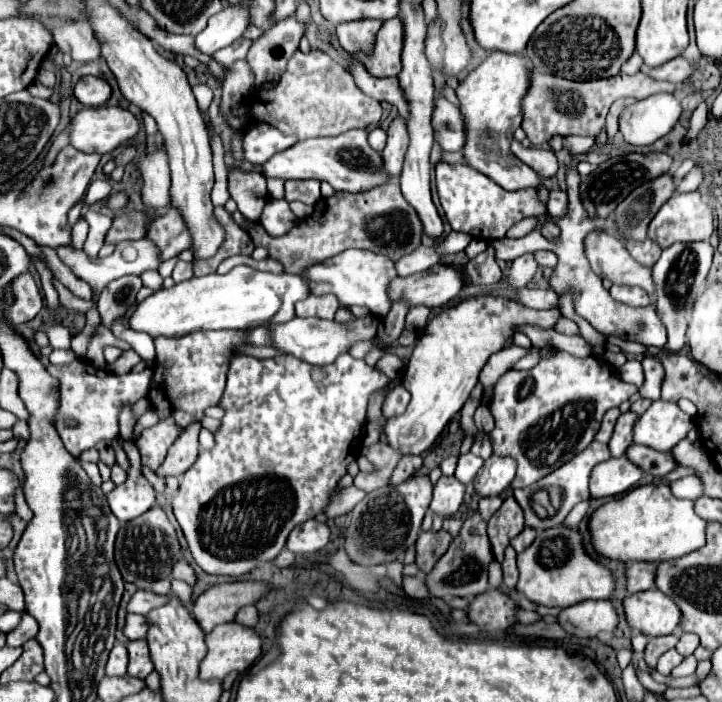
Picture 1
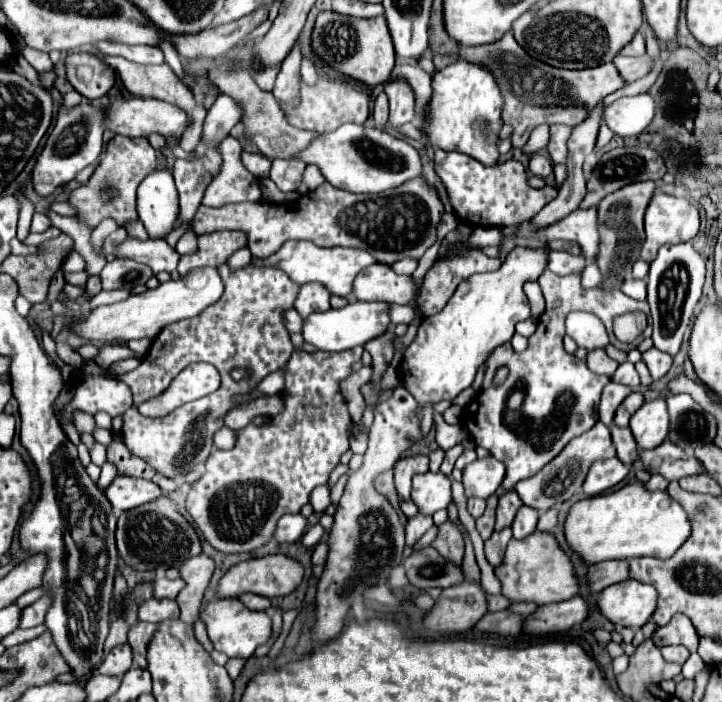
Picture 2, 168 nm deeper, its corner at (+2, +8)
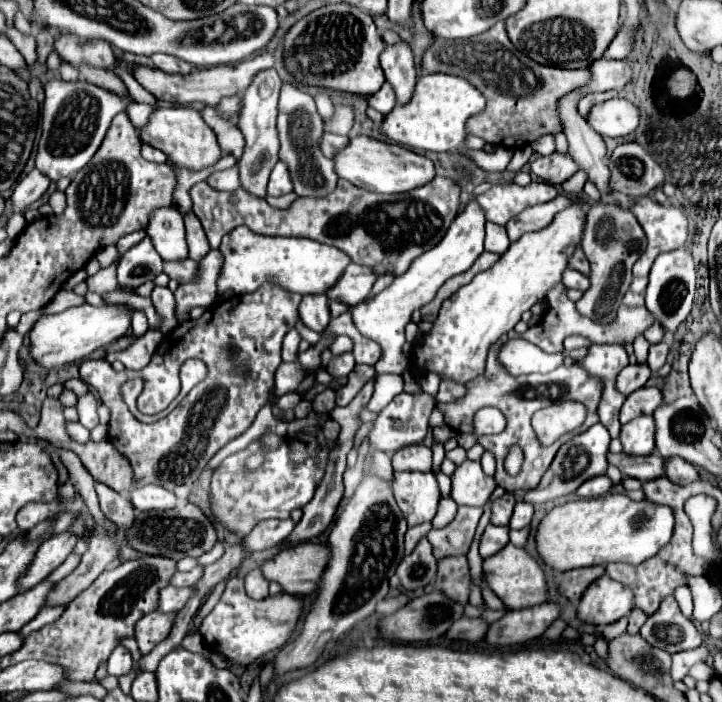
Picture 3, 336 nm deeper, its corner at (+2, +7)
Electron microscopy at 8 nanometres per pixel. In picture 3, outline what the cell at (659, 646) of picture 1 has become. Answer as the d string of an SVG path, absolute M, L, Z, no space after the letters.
M634 606L634 610L630 610L630 614L628 614L628 632L638 634L640 626L646 622L646 618L648 616L642 610L638 610L638 606Z

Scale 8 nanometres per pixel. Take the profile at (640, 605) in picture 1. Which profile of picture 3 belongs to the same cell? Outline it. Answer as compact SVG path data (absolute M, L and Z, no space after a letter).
M598 578L592 582L578 604L578 618L586 624L606 626L628 614L634 606L634 596L626 586L612 578Z

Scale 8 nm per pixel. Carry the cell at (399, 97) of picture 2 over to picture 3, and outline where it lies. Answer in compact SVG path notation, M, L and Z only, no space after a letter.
M400 40L396 44L386 44L380 54L380 66L386 74L386 80L394 86L396 98L400 104L406 104L414 92L416 68L410 46Z

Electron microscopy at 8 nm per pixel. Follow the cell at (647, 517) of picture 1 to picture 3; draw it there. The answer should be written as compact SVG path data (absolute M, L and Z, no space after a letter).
M608 494L592 500L574 500L554 506L536 528L536 552L552 570L574 570L594 564L626 562L638 564L670 542L674 514L668 506L652 502L634 502L626 494Z

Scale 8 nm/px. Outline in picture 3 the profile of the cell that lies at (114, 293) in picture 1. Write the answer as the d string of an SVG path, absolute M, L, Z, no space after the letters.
M146 236L118 260L118 284L138 288L144 282L154 280L158 276L158 264L162 272L164 262L162 258L158 260L158 252L154 250L154 244Z

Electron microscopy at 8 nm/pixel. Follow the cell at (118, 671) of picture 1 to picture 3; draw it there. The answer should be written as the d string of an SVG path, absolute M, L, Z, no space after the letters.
M124 646L114 648L114 652L108 658L108 674L122 676L122 674L128 674L132 668L134 668L134 662L132 662L128 648L124 648Z

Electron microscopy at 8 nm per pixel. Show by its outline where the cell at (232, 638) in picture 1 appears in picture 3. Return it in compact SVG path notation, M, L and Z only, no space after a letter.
M236 576L226 582L220 602L204 618L204 622L200 626L200 634L202 634L204 642L208 644L208 648L222 654L228 662L252 664L260 656L282 648L290 640L290 636L302 616L302 608L304 608L304 600L300 596L288 594L288 592L280 592L280 594L268 596L264 600L252 600L244 592L242 578Z

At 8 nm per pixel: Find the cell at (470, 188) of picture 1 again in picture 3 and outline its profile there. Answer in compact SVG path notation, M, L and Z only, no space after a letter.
M510 182L510 184L494 184L488 192L480 194L476 200L484 208L486 220L504 226L524 208L550 202L556 196L558 190L548 182L530 182L528 186L518 186Z

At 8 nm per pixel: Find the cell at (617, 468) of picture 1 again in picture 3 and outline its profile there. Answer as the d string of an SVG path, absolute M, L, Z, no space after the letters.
M596 476L586 480L580 488L578 488L578 496L580 498L600 498L604 494L608 494L612 488L612 482L608 476Z

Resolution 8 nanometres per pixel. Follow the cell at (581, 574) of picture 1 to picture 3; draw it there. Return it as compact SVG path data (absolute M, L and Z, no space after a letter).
M508 544L504 546L498 554L486 558L482 562L484 568L484 580L488 588L510 608L510 610L522 610L530 608L536 604L542 604L546 600L546 582L544 582L544 572L536 564L532 556L528 556L522 548Z

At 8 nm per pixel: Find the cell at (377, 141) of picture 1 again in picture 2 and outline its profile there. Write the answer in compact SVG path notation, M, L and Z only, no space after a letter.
M380 93L374 101L374 111L372 111L372 119L374 119L374 125L378 129L384 129L386 127L386 121L388 121L388 99L384 93Z

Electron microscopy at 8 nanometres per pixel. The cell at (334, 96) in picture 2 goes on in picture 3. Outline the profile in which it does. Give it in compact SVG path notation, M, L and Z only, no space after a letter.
M336 104L334 106L336 112L330 120L324 120L324 126L326 126L326 132L332 132L332 134L348 134L348 130L352 128L354 124L354 114L352 114L352 108L350 106L344 106L344 104Z

